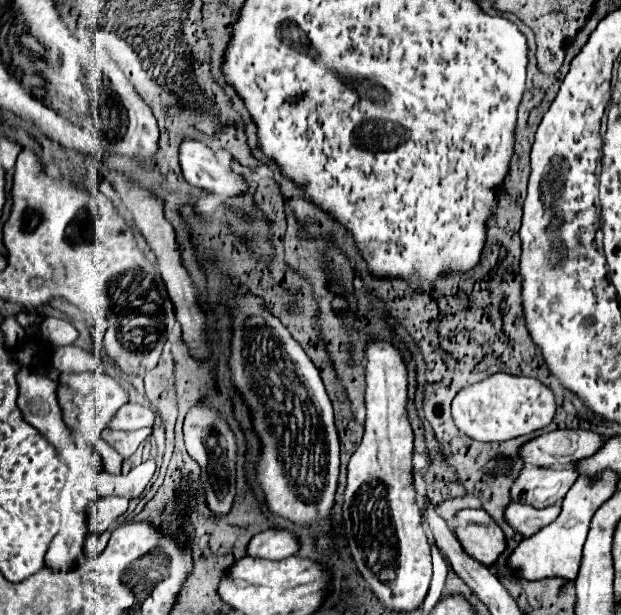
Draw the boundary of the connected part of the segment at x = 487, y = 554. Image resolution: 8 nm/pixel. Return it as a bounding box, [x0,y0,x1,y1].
[454,510,506,566]

